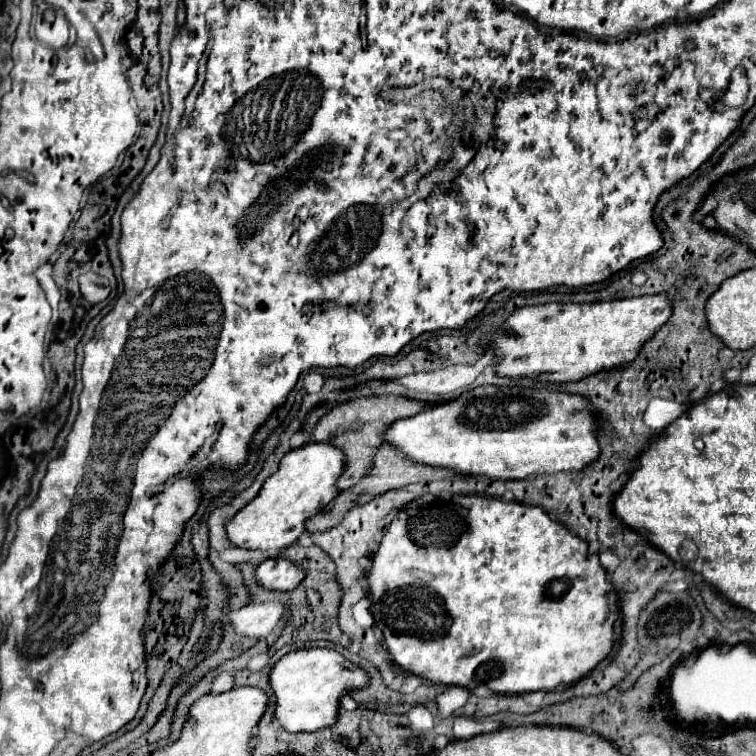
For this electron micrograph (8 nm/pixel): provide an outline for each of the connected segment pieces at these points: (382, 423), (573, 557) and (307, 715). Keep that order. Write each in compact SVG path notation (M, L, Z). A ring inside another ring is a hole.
M400 395L356 397L352 401L336 405L328 415L324 415L320 419L320 423L316 425L316 429L312 431L310 441L330 443L330 445L342 447L342 451L346 451L348 467L346 467L342 479L338 479L338 489L346 491L346 489L354 487L360 479L364 479L370 473L374 453L376 453L378 447L384 445L384 431L386 431L388 423L394 423L398 419L416 415L426 407L428 407L428 403L422 403L422 401L416 401L416 399L410 399L410 397L400 397Z
M454 495L450 501L434 501L428 505L412 505L410 509L402 509L398 519L394 519L384 533L384 539L380 541L380 547L374 551L372 555L372 571L368 575L368 587L370 587L370 597L372 597L372 613L374 613L374 625L382 631L384 635L384 643L388 645L388 651L394 659L394 663L406 671L406 673L414 673L420 675L432 683L444 683L444 685L460 685L460 687L468 687L468 689L476 689L476 687L488 687L492 693L532 693L532 691L552 691L560 685L566 683L574 683L578 679L582 679L584 675L588 675L598 663L602 663L614 649L614 623L618 621L618 595L614 591L614 585L608 583L606 579L606 569L600 565L598 555L588 551L588 541L580 539L576 533L572 533L566 525L562 525L560 521L554 521L548 517L548 513L542 507L532 507L532 505L524 505L520 501L502 501L502 499L494 499L494 497L482 497L482 495Z
M308 649L282 657L270 673L270 685L278 699L276 721L282 729L296 733L314 733L336 725L340 713L340 699L350 691L370 685L370 675L350 659L332 649Z

